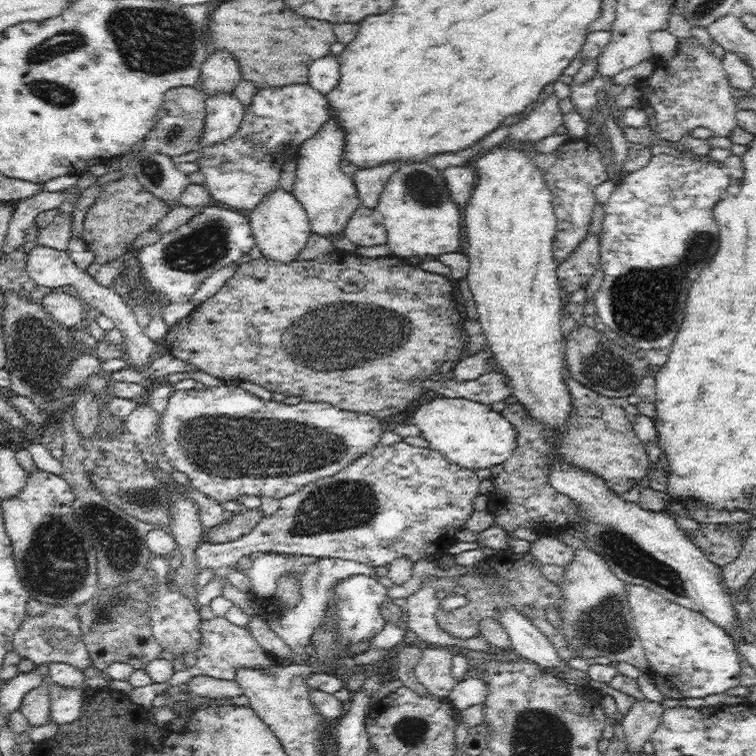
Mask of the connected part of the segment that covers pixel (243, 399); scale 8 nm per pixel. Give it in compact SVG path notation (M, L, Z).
M230 383L218 387L196 386L189 390L174 390L168 399L168 404L163 414L160 416L159 428L164 455L173 464L175 471L184 473L190 479L191 486L195 490L199 490L201 494L206 494L217 502L226 503L227 501L237 501L240 496L268 496L279 502L282 498L298 492L298 490L302 490L304 486L318 480L318 478L328 478L334 476L334 474L338 474L340 470L343 470L350 463L355 462L363 454L370 452L379 444L384 432L384 425L382 424L378 417L371 414L342 410L340 407L332 406L328 403L301 401L298 404L288 405L272 399L266 402L259 396L240 388L238 384Z

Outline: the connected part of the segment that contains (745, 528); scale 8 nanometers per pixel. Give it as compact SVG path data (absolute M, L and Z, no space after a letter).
M700 524L700 528L689 535L689 540L694 542L696 546L719 567L732 562L742 550L745 537L751 532L750 524Z

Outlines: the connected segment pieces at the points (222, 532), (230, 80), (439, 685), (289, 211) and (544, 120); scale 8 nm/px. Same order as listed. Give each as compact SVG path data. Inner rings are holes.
M243 509L232 515L228 521L210 529L206 534L206 542L222 544L238 540L254 530L263 516L264 511L261 509Z
M216 50L201 66L199 88L206 94L232 93L241 79L240 64L230 52Z
M422 646L422 656L414 667L413 673L430 695L443 699L451 691L456 680L451 673L454 651L439 646Z
M280 185L274 192L268 192L248 216L255 244L260 248L262 258L274 262L287 264L297 260L312 233L304 207L291 192L285 191Z
M555 93L548 95L536 109L530 111L526 118L522 118L511 126L510 136L534 143L554 134L556 129L563 124L560 100Z

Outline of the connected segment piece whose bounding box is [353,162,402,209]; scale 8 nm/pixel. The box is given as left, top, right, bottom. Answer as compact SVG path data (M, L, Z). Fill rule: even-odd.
M378 164L372 168L363 168L354 173L353 181L361 206L376 209L390 175L396 172L402 164Z

